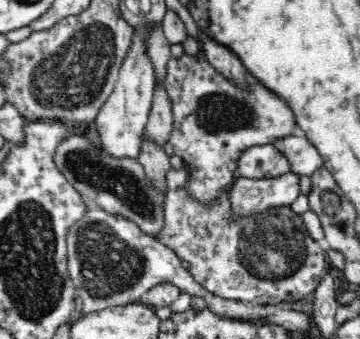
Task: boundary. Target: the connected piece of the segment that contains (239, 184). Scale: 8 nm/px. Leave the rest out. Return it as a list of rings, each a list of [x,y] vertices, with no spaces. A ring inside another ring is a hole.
[[[292,171],[273,179],[247,179],[237,176],[226,192],[228,201],[230,201],[230,211],[232,211],[230,219],[235,223],[244,217],[264,212],[269,208],[290,207],[301,195],[298,182],[298,175]]]

